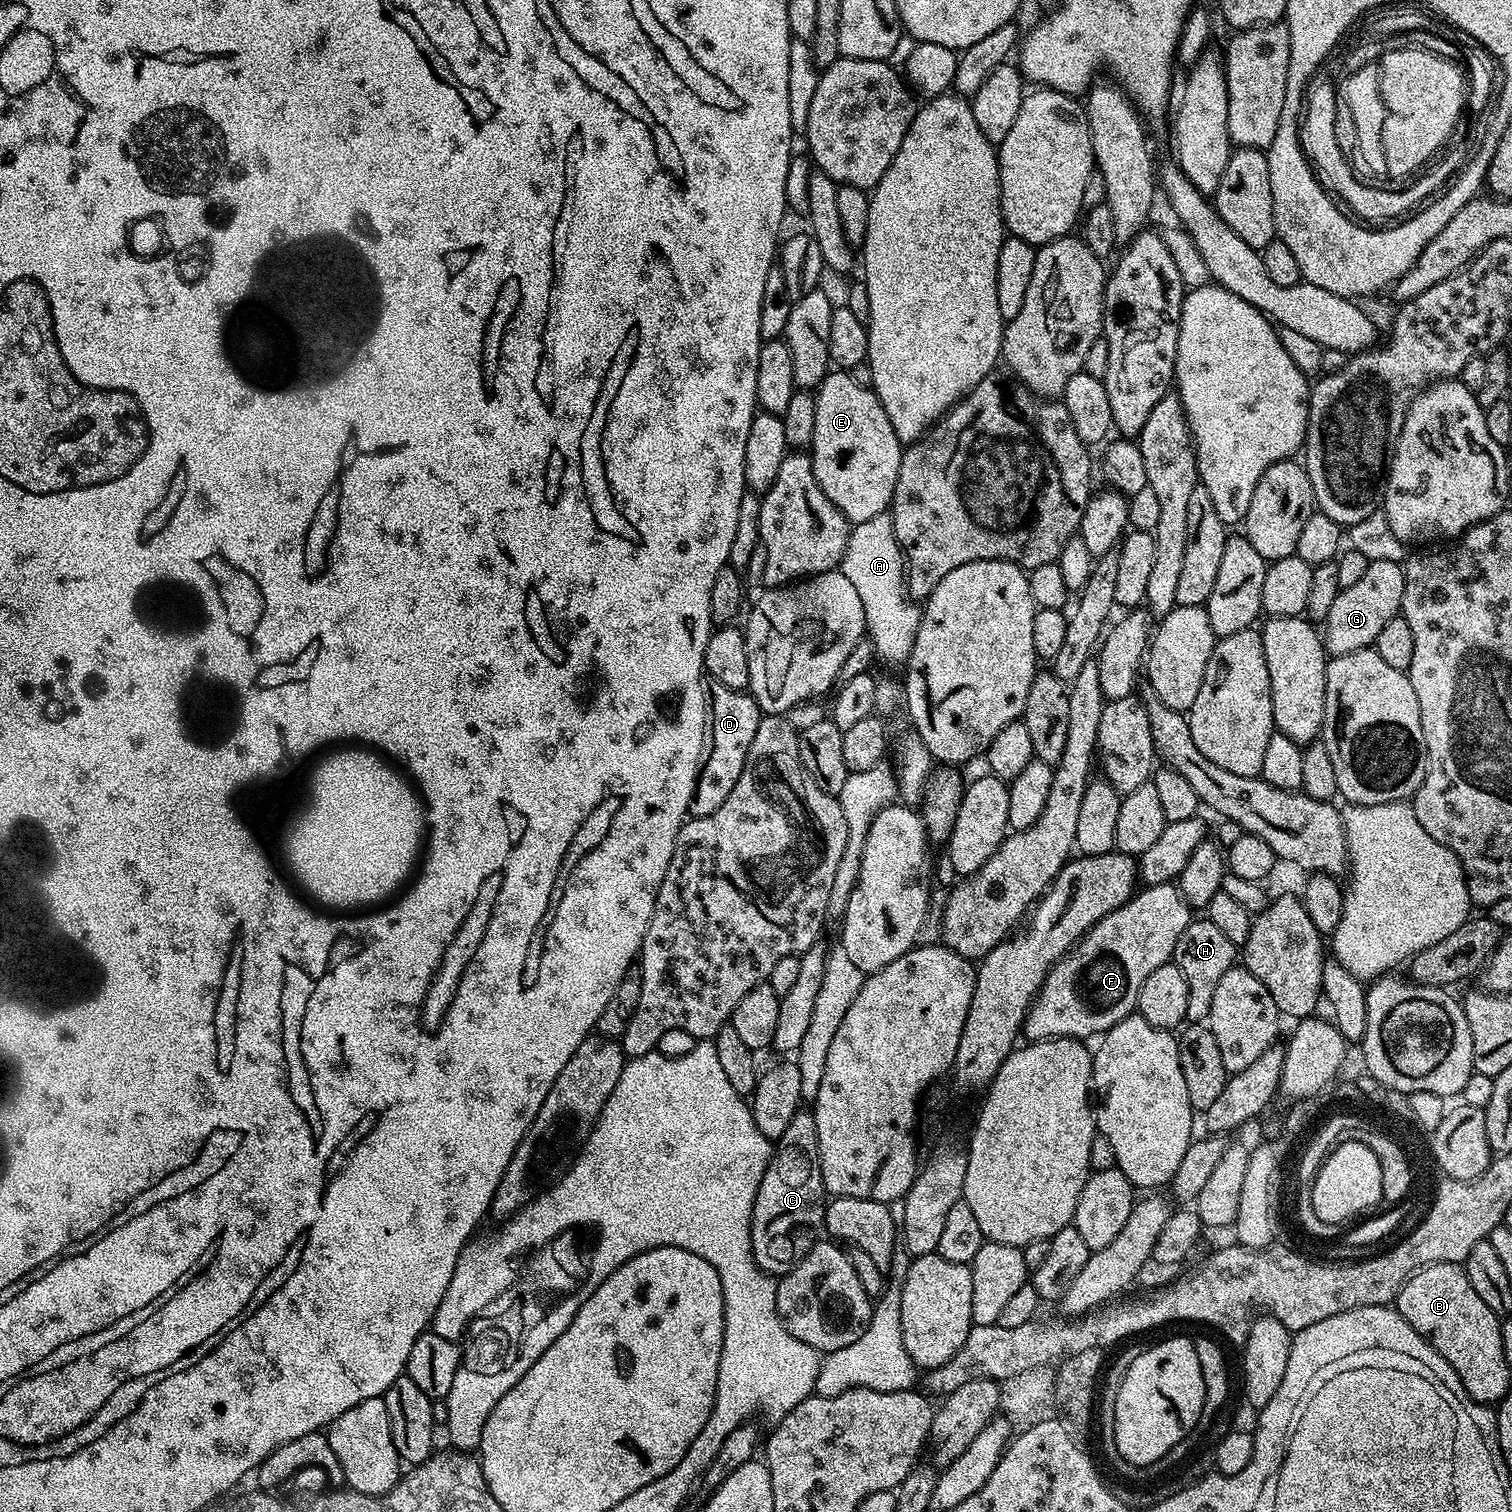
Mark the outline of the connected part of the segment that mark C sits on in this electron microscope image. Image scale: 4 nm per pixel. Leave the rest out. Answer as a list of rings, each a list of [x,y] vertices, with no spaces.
[[[801,1110],[794,1114],[790,1127],[784,1131],[782,1138],[775,1141],[772,1160],[768,1163],[766,1174],[758,1186],[752,1211],[752,1253],[756,1265],[773,1278],[785,1276],[818,1243],[824,1226],[824,1209],[826,1193],[822,1182],[820,1155],[818,1154],[818,1130],[816,1114],[812,1110]]]

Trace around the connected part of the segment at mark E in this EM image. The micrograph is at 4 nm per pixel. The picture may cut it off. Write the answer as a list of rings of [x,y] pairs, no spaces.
[[[848,370],[829,371],[820,387],[815,389],[814,438],[810,445],[810,455],[814,478],[818,478],[822,494],[826,494],[826,498],[838,506],[849,525],[855,526],[889,511],[904,448],[898,434],[894,434],[894,426],[890,426],[890,418],[886,418],[886,410],[875,392],[867,383],[859,384],[852,376],[855,375]]]

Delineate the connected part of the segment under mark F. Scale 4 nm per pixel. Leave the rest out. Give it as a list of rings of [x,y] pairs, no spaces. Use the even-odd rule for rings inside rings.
[[[1175,883],[1141,887],[1131,900],[1101,918],[1082,939],[1072,945],[1072,949],[1057,964],[1052,966],[1044,985],[1028,1009],[1028,1015],[1024,1017],[1023,1039],[1031,1042],[1052,1040],[1056,1036],[1096,1038],[1109,1032],[1115,1024],[1137,1011],[1142,982],[1146,982],[1146,978],[1150,978],[1150,974],[1158,970],[1158,966],[1171,961],[1178,937],[1193,919],[1193,909],[1184,901],[1184,896]]]

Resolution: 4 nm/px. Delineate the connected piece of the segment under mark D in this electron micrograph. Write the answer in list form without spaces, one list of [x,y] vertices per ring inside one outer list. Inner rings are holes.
[[[711,678],[704,680],[704,701],[706,702],[706,722],[700,755],[700,773],[696,776],[696,789],[690,798],[688,816],[709,816],[730,798],[742,766],[746,766],[746,754],[754,734],[758,734],[758,722],[762,715],[760,708],[747,691],[722,686],[722,682]]]

